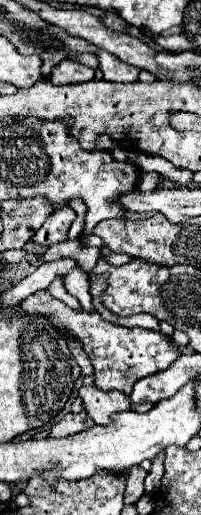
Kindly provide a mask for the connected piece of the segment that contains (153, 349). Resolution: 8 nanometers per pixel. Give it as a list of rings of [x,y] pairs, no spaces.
[[[47,289],[33,293],[23,301],[25,313],[43,313],[51,319],[51,323],[61,333],[73,333],[81,343],[85,353],[89,355],[95,367],[95,387],[101,391],[121,391],[131,393],[133,385],[153,373],[165,371],[177,357],[181,357],[181,347],[173,343],[167,335],[151,329],[127,329],[105,321],[99,313],[87,311],[71,311],[63,301],[55,299]]]

